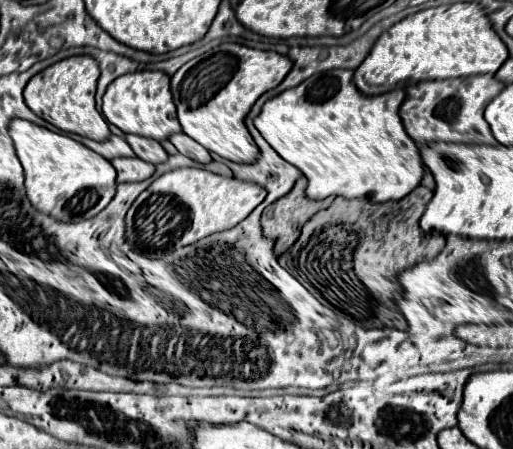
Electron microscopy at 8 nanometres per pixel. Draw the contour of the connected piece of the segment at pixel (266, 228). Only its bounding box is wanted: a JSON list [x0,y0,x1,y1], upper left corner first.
[261,177,333,257]

